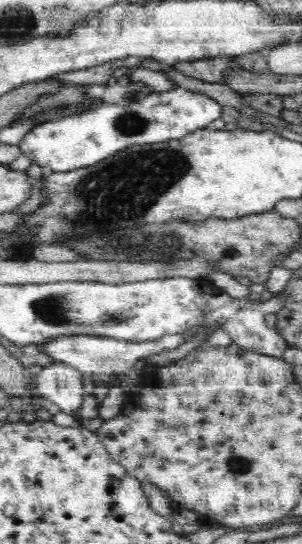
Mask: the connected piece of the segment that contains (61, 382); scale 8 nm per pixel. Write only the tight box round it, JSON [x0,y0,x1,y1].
[27,362,85,416]

